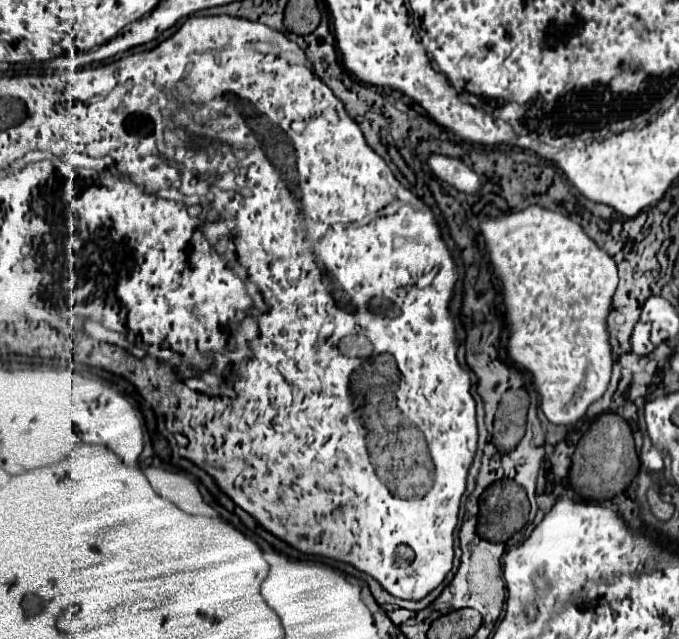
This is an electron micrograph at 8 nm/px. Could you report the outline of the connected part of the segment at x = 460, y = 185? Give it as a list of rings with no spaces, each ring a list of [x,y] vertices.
[[[430,154],[428,166],[436,178],[448,182],[450,186],[456,186],[460,192],[466,192],[466,194],[478,192],[478,188],[482,184],[480,176],[474,170],[470,170],[468,166],[464,166],[464,162],[458,158],[450,158],[450,156],[442,156],[442,154]]]

